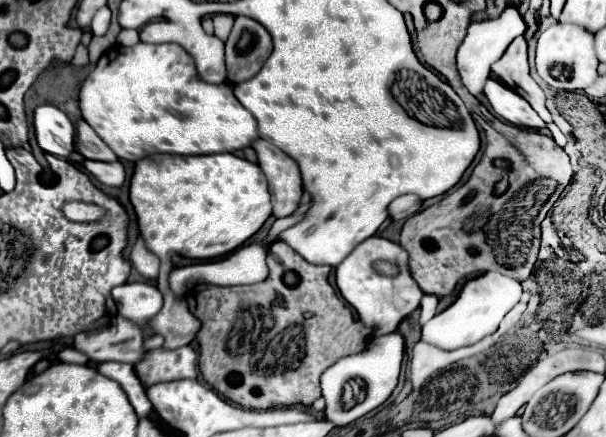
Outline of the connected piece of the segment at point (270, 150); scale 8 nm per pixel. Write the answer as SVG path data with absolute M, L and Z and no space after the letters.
M263 139L253 141L251 147L255 149L257 163L269 181L273 197L273 215L275 217L291 215L297 209L299 199L303 195L297 163L291 157L287 157L281 149Z

